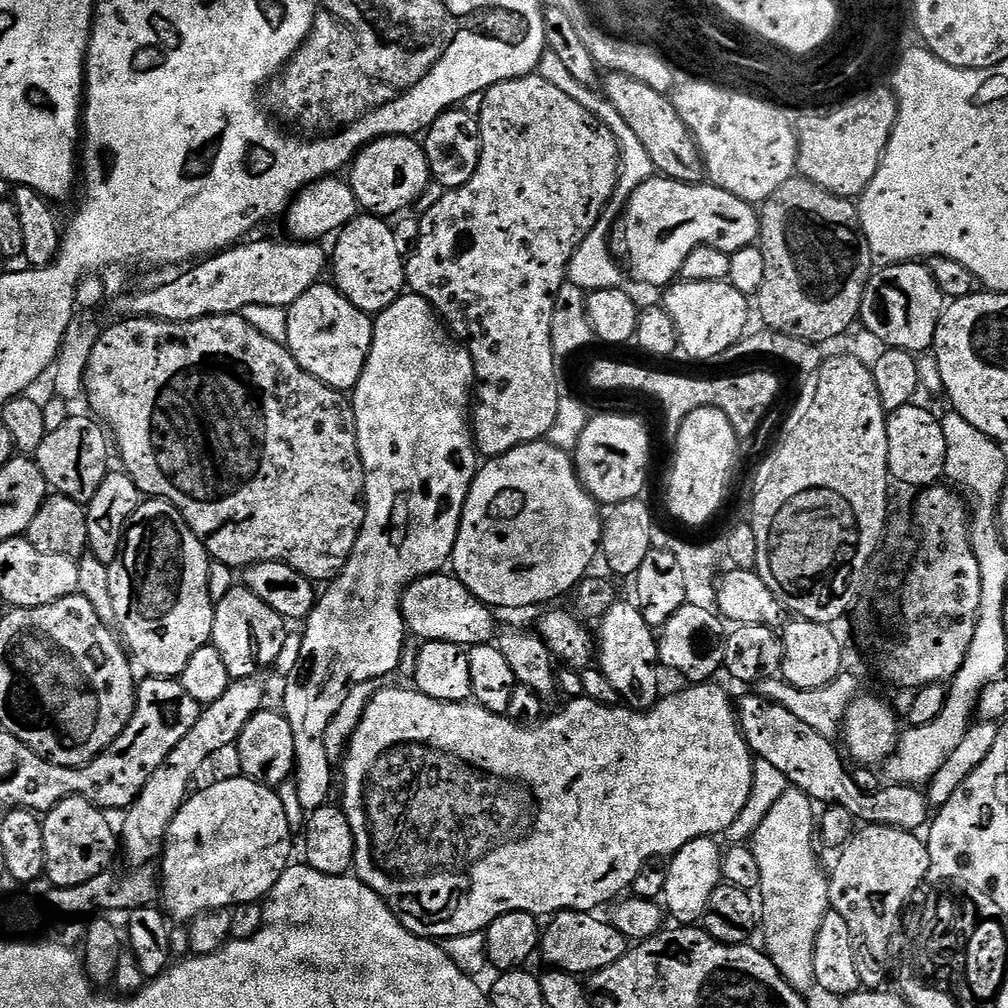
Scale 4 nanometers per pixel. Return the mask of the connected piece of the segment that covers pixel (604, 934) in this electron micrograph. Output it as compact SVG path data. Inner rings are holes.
M558 912L547 921L542 936L542 954L549 969L568 972L570 975L587 978L598 970L614 966L618 958L628 952L630 942L607 919L599 920L592 912Z

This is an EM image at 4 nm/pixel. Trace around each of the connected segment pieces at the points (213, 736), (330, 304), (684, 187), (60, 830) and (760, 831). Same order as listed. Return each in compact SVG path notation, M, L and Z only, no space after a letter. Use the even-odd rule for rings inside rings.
M260 678L233 680L222 698L201 711L198 722L194 722L194 730L190 730L190 734L186 734L186 738L182 738L182 742L178 742L174 750L170 750L166 762L158 766L150 782L146 782L142 794L138 794L131 808L127 809L124 834L122 830L122 856L124 854L132 863L130 865L133 869L151 865L161 859L170 826L190 795L192 779L203 770L204 763L211 756L226 751L228 747L231 749L237 743L243 728L265 704L264 684Z
M327 283L315 284L306 290L306 294L302 294L302 298L288 305L289 334L286 346L302 370L314 374L314 378L326 382L326 386L348 394L355 388L358 378L362 378L372 345L374 320L369 313L351 304L339 288Z
M656 174L653 175L651 180L647 180L642 186L638 186L638 190L634 190L634 194L627 197L626 204L628 204L628 209L624 212L624 240L628 243L628 256L632 259L632 272L642 283L649 284L652 288L660 288L659 290L667 289L669 285L683 273L686 258L690 258L690 254L698 251L699 248L707 246L733 254L743 250L743 248L753 247L760 238L759 211L757 211L753 205L747 204L742 198L730 194L724 188L717 188L716 185L711 182L705 182L703 184L683 184L677 180L669 180L668 177L663 174Z
M81 796L64 799L42 820L46 847L45 875L57 888L76 888L107 871L118 854L118 834L106 818L107 813Z
M789 787L788 791L778 798L778 802L771 806L766 818L750 839L750 847L758 862L760 871L760 886L758 889L758 916L762 921L762 936L768 957L778 966L780 976L787 984L797 990L812 988L814 984L814 938L818 934L818 926L822 918L830 910L828 902L828 876L820 868L816 868L816 852L812 849L814 840L814 812L813 801L808 795L797 788Z

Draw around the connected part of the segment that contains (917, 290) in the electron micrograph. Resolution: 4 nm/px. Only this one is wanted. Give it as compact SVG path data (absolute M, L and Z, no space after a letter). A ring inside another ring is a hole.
M920 262L889 264L881 269L881 272L879 269L868 283L864 304L860 308L862 324L868 327L870 335L877 336L888 348L897 348L913 354L927 353L935 345L936 331L946 307L946 297L942 294L938 282L932 277L932 271Z

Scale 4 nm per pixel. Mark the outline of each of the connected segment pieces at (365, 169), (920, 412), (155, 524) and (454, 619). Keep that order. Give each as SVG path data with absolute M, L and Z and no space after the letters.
M383 136L357 152L346 179L354 190L357 205L365 213L392 218L395 212L403 208L411 209L415 205L432 180L432 171L419 139L411 136Z
M913 402L889 413L887 424L889 475L906 485L922 490L937 485L944 477L946 438L938 416Z
M148 498L132 515L119 558L108 565L110 598L114 598L114 624L131 655L149 676L178 678L198 650L209 647L216 606L210 594L212 564L204 544L190 530L186 518L165 500Z
M437 574L415 580L404 591L400 610L404 614L404 626L409 633L417 636L417 641L454 642L465 650L480 644L491 644L497 639L498 627L493 609L484 604L455 575Z

